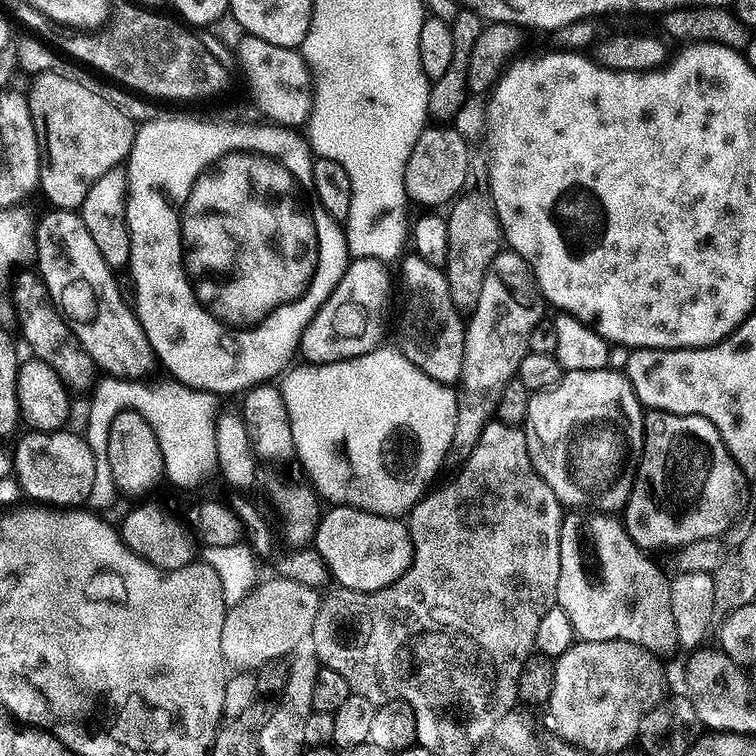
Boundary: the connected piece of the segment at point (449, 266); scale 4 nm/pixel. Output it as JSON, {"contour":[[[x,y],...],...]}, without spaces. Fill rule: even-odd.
{"contour":[[[469,194],[461,195],[451,201],[446,212],[448,221],[448,253],[442,265],[444,276],[448,280],[450,298],[457,312],[471,313],[478,306],[478,297],[482,294],[482,278],[497,254],[502,251],[502,233],[500,222],[491,207],[483,206]]]}

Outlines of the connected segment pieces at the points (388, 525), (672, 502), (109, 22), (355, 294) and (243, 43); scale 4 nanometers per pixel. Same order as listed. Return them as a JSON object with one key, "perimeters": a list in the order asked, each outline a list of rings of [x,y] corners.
{"perimeters":[[[[329,507],[316,527],[314,550],[326,562],[331,579],[351,592],[389,588],[412,565],[407,523],[395,516],[379,516],[357,508]]],[[[645,411],[644,453],[636,468],[636,480],[630,490],[630,498],[622,509],[624,531],[641,550],[653,550],[660,546],[677,548],[702,538],[723,537],[732,527],[742,500],[740,480],[741,470],[730,450],[726,450],[714,422],[694,414]]],[[[136,4],[115,5],[99,30],[72,30],[67,35],[63,51],[73,61],[156,102],[208,100],[228,84],[229,69],[210,54],[189,25]]],[[[362,256],[349,263],[338,286],[334,286],[330,298],[322,302],[318,314],[314,314],[302,334],[298,352],[307,363],[333,364],[381,347],[380,335],[384,332],[384,315],[388,312],[388,295],[392,292],[384,268],[387,268],[385,261],[375,256]]],[[[244,34],[241,37],[240,45],[234,48],[234,60],[237,65],[240,63],[240,72],[244,75],[252,104],[261,111],[265,121],[285,128],[303,125],[312,111],[314,83],[303,56],[297,49],[274,46],[274,42],[265,42],[257,36]]]]}

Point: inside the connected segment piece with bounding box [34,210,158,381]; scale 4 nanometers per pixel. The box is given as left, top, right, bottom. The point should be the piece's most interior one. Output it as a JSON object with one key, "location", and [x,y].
{"location":[80,282]}

